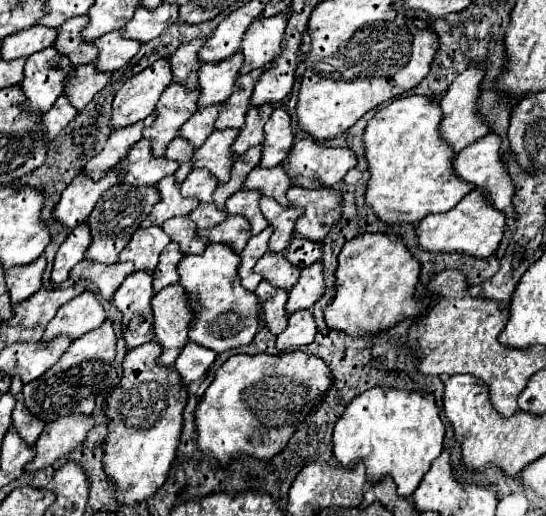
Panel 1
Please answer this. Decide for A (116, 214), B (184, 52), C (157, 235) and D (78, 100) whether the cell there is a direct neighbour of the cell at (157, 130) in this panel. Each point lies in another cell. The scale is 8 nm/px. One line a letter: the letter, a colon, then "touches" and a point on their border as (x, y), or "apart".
A: apart
B: touches (183, 85)
C: apart
D: apart

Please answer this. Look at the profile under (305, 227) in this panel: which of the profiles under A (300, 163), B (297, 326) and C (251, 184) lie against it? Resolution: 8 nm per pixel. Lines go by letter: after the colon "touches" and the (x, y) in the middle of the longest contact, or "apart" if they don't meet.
A: touches (313, 188)
B: apart
C: touches (286, 195)

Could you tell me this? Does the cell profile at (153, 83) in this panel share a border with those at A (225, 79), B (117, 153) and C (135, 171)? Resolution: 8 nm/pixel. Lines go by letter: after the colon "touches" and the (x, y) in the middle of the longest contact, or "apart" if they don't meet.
A: apart
B: touches (134, 123)
C: apart

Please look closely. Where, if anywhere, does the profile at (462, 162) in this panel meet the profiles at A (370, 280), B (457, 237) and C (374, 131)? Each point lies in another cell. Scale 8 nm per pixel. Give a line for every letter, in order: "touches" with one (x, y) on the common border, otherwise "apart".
A: apart
B: touches (487, 202)
C: touches (458, 175)

